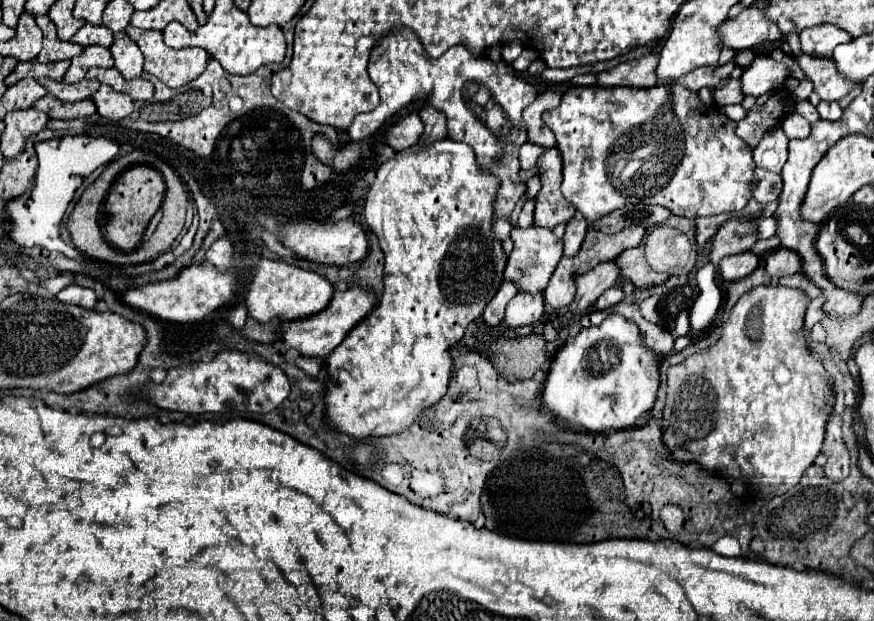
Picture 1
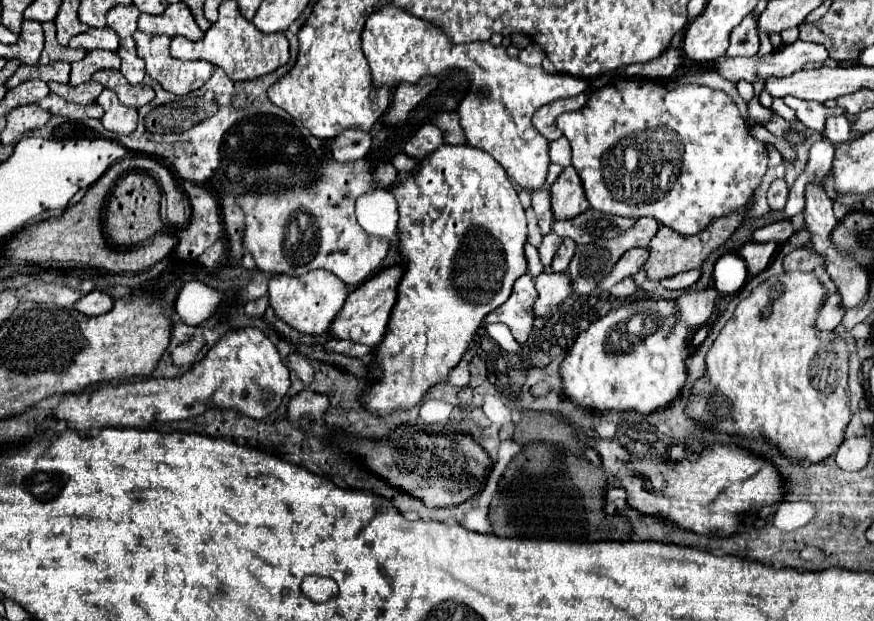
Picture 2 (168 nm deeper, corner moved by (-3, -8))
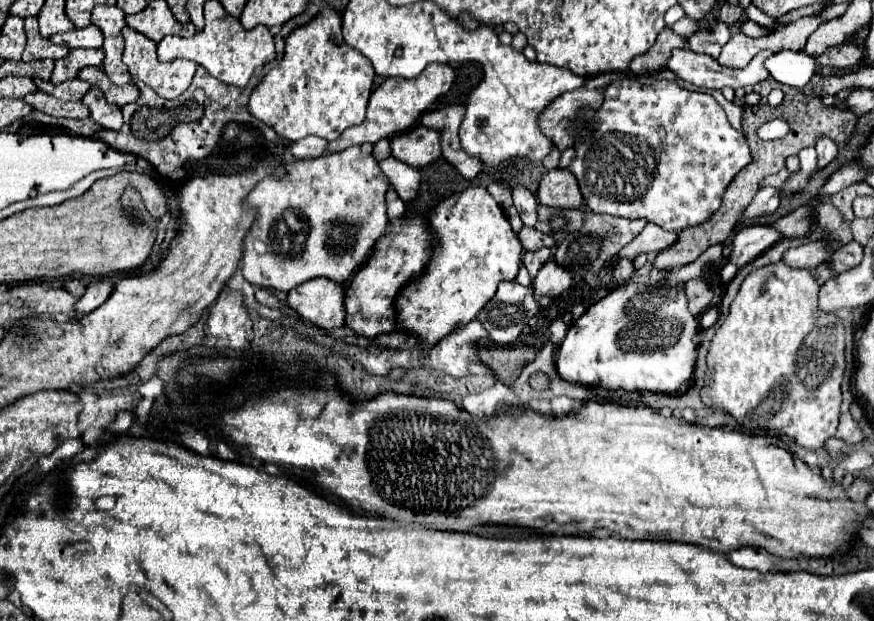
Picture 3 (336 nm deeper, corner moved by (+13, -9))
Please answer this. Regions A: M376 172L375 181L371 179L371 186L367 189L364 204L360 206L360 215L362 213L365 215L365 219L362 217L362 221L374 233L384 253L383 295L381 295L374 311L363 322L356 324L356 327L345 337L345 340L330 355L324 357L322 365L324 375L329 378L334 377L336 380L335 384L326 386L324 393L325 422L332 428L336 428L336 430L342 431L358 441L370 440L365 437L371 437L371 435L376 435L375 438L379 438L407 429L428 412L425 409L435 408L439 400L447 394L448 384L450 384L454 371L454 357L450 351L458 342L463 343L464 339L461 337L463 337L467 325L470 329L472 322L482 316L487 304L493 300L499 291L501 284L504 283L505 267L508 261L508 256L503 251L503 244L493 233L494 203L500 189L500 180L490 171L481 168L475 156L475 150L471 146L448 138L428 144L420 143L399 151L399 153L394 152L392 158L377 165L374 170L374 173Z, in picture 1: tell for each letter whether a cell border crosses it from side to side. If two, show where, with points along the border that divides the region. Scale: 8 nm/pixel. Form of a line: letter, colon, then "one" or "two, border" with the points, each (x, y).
A: one

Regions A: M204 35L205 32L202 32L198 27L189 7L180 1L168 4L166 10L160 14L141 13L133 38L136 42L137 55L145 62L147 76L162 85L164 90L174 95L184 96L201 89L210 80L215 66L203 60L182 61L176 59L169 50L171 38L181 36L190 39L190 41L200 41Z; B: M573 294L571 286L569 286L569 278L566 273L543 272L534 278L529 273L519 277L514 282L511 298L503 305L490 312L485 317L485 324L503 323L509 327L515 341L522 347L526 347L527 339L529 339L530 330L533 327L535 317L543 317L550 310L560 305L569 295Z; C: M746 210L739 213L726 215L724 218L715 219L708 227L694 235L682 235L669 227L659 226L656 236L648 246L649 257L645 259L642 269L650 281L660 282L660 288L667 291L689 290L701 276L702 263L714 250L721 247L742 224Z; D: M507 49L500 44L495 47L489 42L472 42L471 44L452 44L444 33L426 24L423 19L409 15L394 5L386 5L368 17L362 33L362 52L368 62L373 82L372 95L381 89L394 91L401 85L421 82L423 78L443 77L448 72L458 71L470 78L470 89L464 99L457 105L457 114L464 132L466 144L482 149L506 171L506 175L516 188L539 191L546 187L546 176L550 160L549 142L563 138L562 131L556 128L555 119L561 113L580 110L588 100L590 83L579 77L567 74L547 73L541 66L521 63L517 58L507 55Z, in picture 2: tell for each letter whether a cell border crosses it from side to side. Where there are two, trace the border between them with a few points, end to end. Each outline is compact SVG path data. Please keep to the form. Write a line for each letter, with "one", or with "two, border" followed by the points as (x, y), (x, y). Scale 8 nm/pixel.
A: two, border (137, 30), (148, 33), (168, 34), (171, 37)
B: two, border (535, 278), (533, 283), (536, 296), (531, 304), (531, 310), (535, 316)
C: two, border (700, 270), (697, 268), (690, 269), (658, 281)
D: two, border (587, 91), (552, 100), (540, 106), (533, 113), (530, 119), (531, 123), (549, 141)

